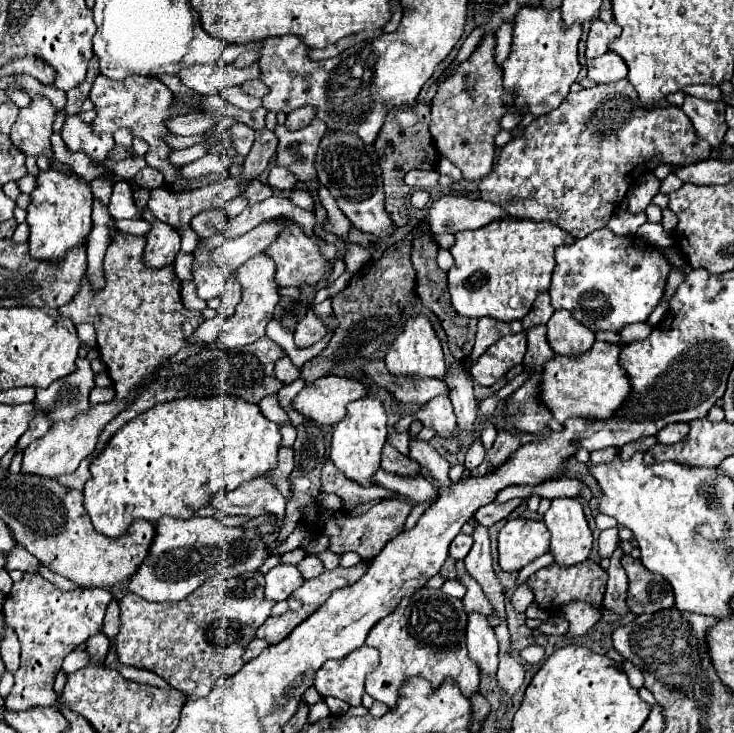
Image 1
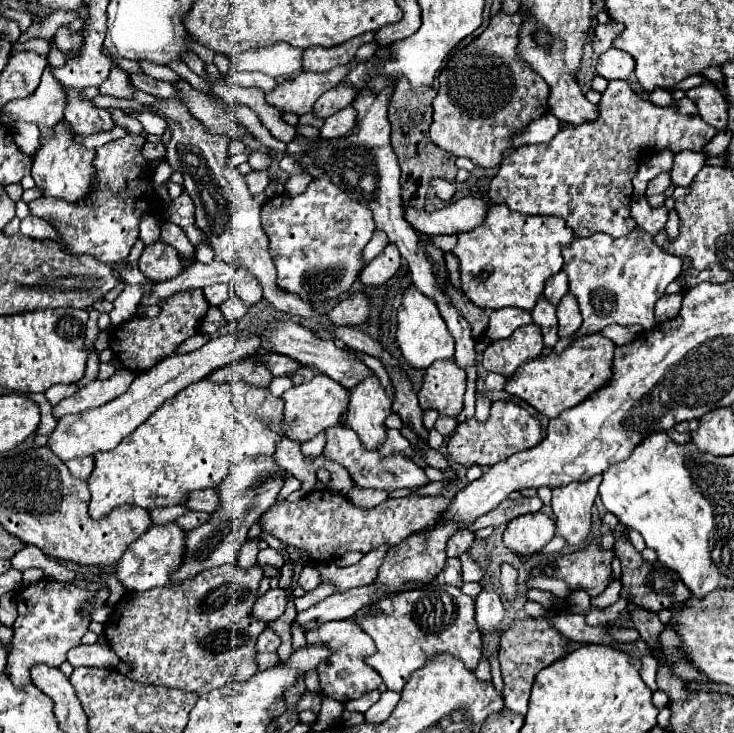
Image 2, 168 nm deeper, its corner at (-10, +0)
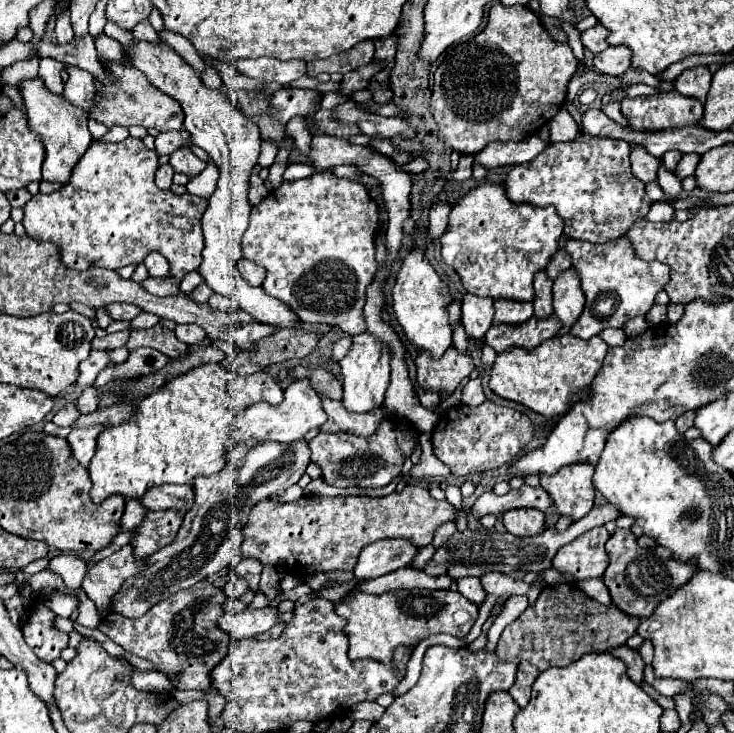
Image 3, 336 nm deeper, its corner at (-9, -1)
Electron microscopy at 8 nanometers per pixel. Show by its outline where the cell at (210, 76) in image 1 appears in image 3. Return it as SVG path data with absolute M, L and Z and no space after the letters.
M96 35L94 37L94 43L96 43L96 51L100 53L100 55L104 55L106 59L112 59L112 61L122 61L122 63L126 63L126 65L130 65L128 61L126 61L126 57L124 57L124 53L122 53L122 45L118 43L118 41L114 41L114 39L110 39L108 35Z

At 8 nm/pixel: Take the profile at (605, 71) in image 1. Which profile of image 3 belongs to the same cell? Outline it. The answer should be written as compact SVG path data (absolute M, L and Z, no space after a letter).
M624 45L608 47L606 51L594 55L594 67L600 73L618 77L618 75L622 75L630 67L630 59L632 59L632 53L630 53L628 47L624 47Z

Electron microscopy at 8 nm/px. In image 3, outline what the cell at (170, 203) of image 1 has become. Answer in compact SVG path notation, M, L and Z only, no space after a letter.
M170 163L160 165L158 171L156 171L156 185L158 185L160 189L170 189L170 185L172 185L172 175L174 175L174 169L170 167Z

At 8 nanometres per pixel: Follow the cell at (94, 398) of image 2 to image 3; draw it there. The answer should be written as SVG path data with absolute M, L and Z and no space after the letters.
M70 403L70 405L66 405L64 409L60 409L60 411L54 415L52 421L54 421L56 425L72 425L78 417L80 417L80 413L76 411L74 403Z

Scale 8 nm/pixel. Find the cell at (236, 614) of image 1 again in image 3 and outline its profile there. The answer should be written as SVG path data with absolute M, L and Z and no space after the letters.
M200 581L198 585L178 591L154 605L136 621L110 613L100 621L98 629L128 653L158 665L166 675L178 675L176 689L212 689L210 671L222 657L226 657L226 653L230 653L230 645L234 643L226 633L216 629L218 617L224 613L224 601L226 595L222 589L214 589L206 581Z

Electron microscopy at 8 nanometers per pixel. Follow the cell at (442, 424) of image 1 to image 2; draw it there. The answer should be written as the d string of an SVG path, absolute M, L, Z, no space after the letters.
M439 360L431 364L419 392L419 406L423 410L433 408L439 416L457 418L463 410L465 378L465 372L455 366L455 360Z

